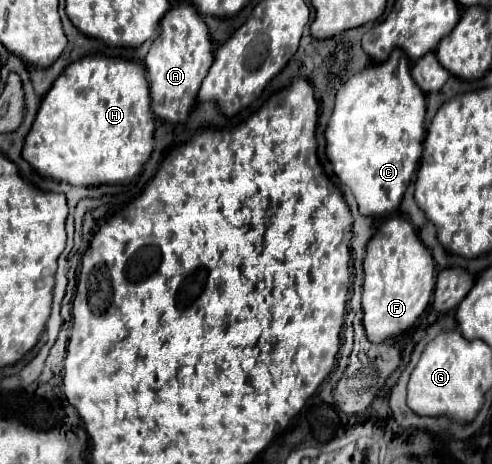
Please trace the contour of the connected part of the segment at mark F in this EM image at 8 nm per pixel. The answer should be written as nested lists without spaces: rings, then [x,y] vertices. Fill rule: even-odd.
[[[393,216],[385,220],[369,240],[363,270],[363,326],[369,340],[379,344],[409,330],[425,312],[433,294],[435,262],[431,252],[415,234],[415,228],[405,218]]]

